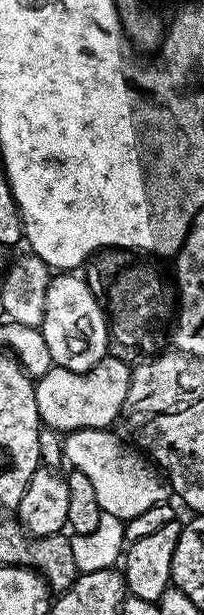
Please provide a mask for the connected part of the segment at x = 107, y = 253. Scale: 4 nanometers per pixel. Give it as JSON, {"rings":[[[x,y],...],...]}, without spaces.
{"rings":[[[102,247],[93,252],[83,267],[83,278],[97,298],[97,304],[105,315],[105,324],[109,330],[109,342],[121,357],[141,355],[137,357],[152,357],[166,346],[171,324],[175,319],[175,291],[172,286],[165,284],[161,271],[153,263],[152,258],[124,247]]]}

